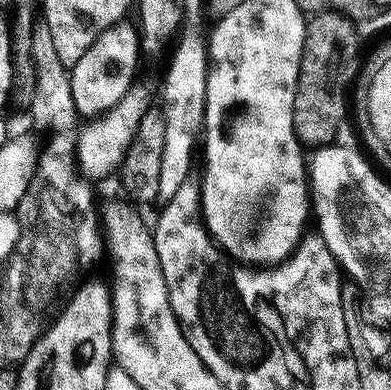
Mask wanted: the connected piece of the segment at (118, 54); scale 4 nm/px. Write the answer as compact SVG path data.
M133 23L113 24L104 30L104 34L100 34L70 68L72 98L76 102L79 117L97 118L110 108L115 108L131 91L130 83L134 80L138 60L138 30Z

